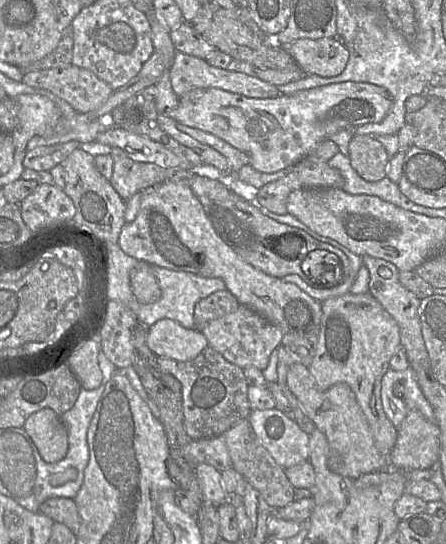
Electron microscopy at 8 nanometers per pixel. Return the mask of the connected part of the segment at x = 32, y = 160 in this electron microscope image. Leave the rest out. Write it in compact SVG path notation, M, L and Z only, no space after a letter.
M72 140L52 146L36 147L26 152L23 166L25 169L35 171L50 171L55 166L62 164L79 146L79 142Z

